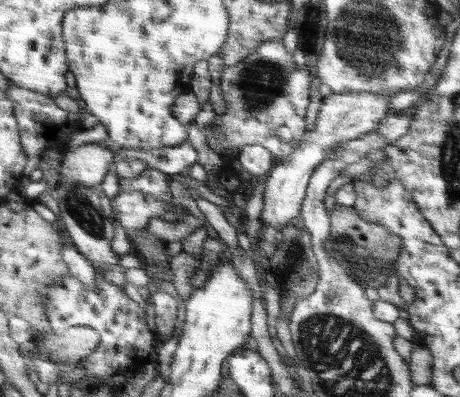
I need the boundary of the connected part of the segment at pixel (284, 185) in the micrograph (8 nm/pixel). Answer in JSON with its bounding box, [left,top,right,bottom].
[260,92,390,232]

